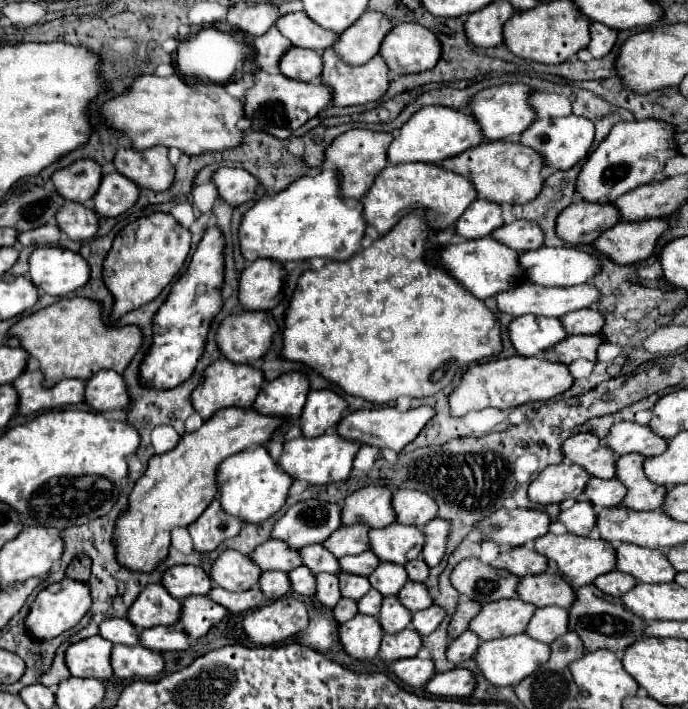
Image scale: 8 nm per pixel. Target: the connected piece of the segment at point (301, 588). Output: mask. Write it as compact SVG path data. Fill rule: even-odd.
M299 566L295 570L289 572L291 578L291 586L297 594L305 594L305 596L313 596L315 594L315 574L307 568L307 566Z

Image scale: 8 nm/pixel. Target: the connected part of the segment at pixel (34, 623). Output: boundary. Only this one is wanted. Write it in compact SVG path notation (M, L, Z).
M63 578L61 582L53 582L49 588L41 590L31 606L29 616L25 618L27 630L31 632L33 638L39 640L51 640L65 630L73 628L91 608L91 588L87 582L77 582L71 578Z

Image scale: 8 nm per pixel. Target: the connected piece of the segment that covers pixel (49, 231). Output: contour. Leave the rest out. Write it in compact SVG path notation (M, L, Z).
M41 226L41 228L33 228L31 232L21 232L19 234L19 242L23 246L45 246L45 244L57 244L61 236L59 226Z

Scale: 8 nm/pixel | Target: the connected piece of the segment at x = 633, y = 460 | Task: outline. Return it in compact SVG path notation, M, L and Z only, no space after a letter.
M635 452L617 460L617 478L627 484L625 506L633 510L661 510L665 506L667 486L653 484L643 472L643 462L645 456Z

